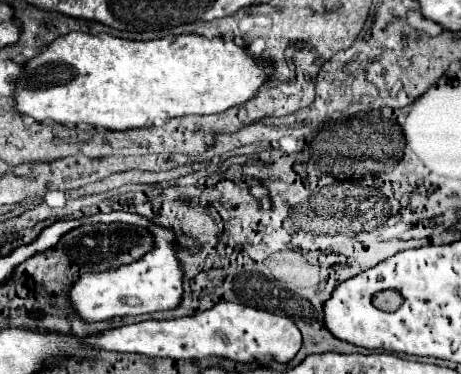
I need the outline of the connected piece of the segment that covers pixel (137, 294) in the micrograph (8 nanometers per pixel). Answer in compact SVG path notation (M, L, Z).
M155 224L155 228L151 228L151 234L155 234L155 250L151 250L151 254L145 254L139 262L119 266L119 270L83 274L83 278L79 278L79 282L75 282L75 286L67 290L67 298L71 298L71 310L83 324L101 322L115 316L171 310L179 304L183 294L183 272L175 256L175 232Z

